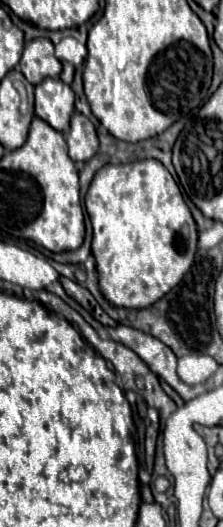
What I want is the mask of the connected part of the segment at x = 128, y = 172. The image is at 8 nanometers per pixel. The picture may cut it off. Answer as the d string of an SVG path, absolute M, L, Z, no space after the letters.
M144 159L134 163L104 165L94 175L84 197L84 205L94 229L92 255L96 259L96 271L100 265L100 291L112 307L144 309L162 299L172 287L182 281L196 255L196 221L174 177L160 161Z

